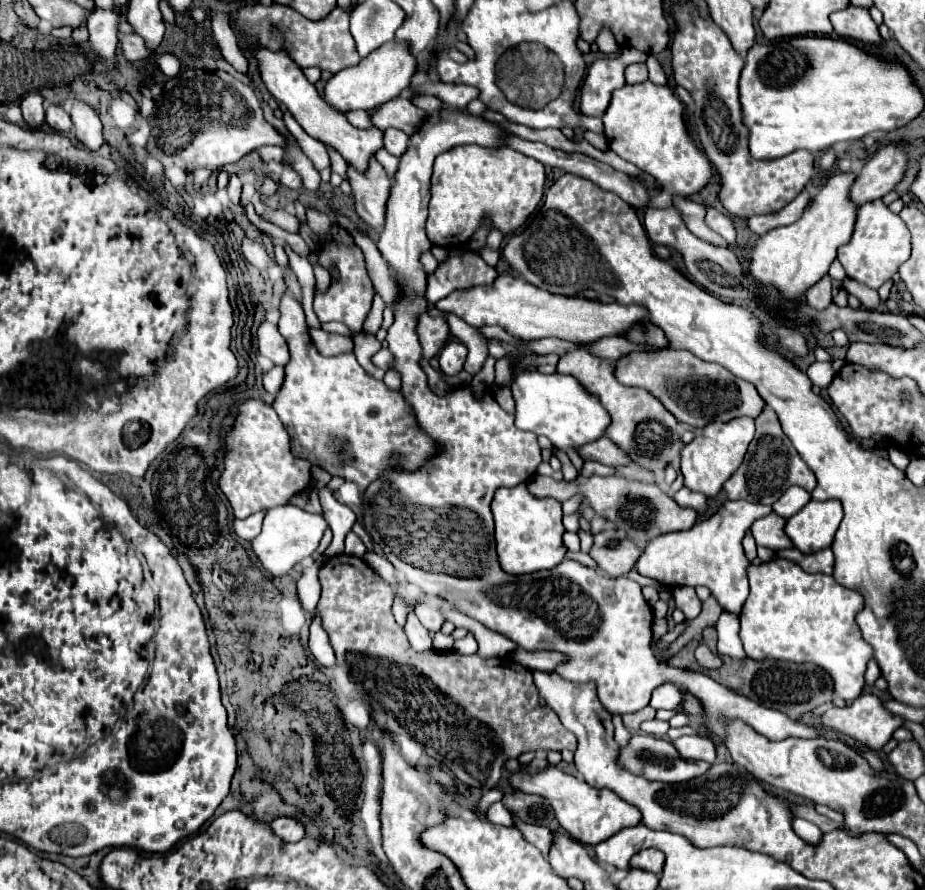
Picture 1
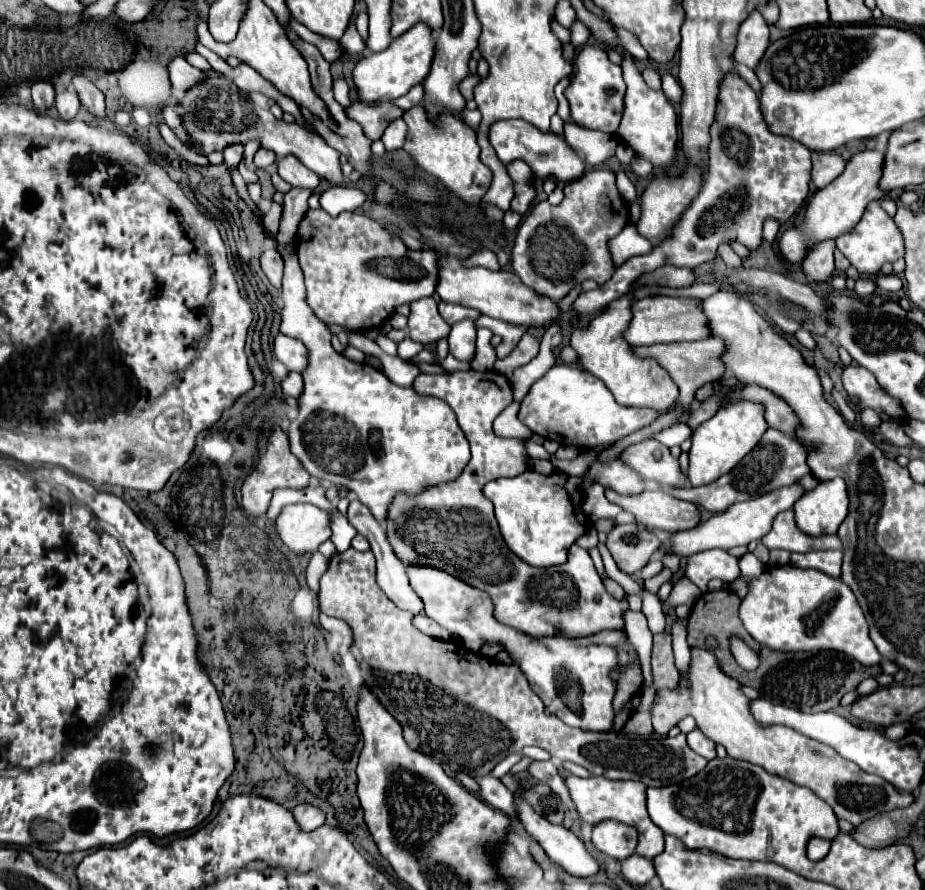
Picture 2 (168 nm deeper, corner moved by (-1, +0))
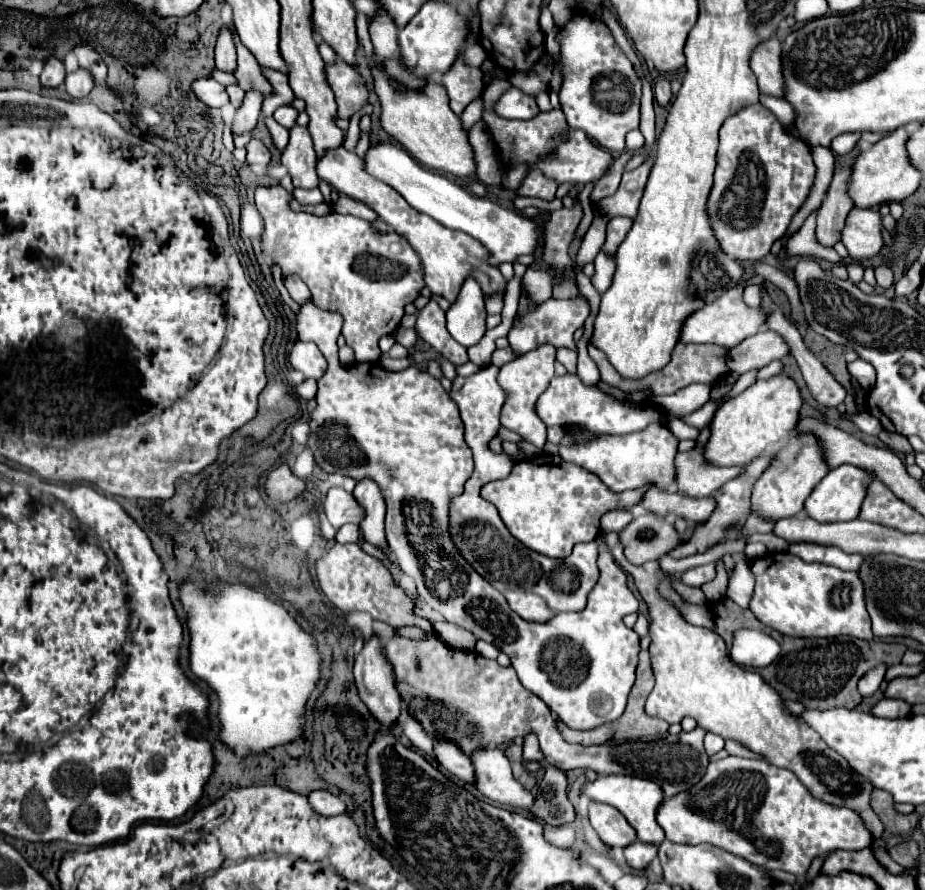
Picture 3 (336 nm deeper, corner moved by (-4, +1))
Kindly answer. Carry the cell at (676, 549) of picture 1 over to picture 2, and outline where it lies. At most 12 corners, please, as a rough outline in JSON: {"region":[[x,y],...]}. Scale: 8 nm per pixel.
{"region":[[798,484],[736,502],[692,530],[656,556],[748,546],[802,496]]}

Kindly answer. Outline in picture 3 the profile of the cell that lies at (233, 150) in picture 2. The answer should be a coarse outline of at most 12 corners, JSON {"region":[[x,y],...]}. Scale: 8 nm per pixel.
{"region":[[247,91],[233,117],[233,133],[257,125],[263,93]]}

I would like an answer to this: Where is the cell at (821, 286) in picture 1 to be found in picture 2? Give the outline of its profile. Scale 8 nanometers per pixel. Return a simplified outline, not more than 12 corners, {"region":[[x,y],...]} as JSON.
{"region":[[834,240],[808,252],[806,280],[822,284],[834,274]]}

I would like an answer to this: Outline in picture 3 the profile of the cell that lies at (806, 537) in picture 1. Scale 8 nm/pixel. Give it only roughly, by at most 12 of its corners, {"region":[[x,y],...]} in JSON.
{"region":[[831,469],[805,501],[819,523],[857,519],[871,473]]}

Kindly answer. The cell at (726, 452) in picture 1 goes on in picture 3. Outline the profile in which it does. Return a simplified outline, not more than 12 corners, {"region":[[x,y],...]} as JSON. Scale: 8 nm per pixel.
{"region":[[785,375],[759,379],[715,413],[705,455],[747,465],[801,419]]}

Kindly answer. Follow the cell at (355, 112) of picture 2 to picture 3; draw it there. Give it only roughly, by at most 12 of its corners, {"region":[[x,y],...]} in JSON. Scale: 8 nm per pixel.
{"region":[[345,61],[325,63],[337,115],[349,119],[367,103],[365,81]]}

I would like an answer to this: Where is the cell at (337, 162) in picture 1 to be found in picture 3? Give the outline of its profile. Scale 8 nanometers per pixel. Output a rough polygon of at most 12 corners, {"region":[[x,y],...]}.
{"region":[[233,21],[227,23],[235,33],[239,87],[259,89],[271,95],[271,85],[263,77],[257,59],[241,43]]}

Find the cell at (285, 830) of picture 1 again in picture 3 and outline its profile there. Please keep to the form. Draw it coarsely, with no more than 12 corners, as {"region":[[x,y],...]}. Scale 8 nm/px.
{"region":[[325,789],[311,791],[309,803],[319,815],[341,815],[345,805]]}

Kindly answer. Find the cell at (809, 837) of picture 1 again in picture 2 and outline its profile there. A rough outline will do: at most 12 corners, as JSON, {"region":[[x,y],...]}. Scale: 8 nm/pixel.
{"region":[[808,840],[808,858],[822,860],[830,850],[828,840]]}

